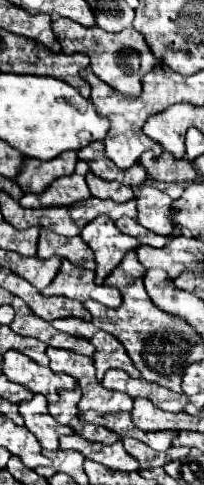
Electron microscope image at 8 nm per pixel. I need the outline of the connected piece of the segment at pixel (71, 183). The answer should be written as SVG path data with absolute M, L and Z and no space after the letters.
M78 162L72 176L64 176L54 180L44 192L40 194L24 194L20 198L20 206L24 208L44 208L44 206L72 206L80 200L88 200L92 194L86 186L88 164Z

